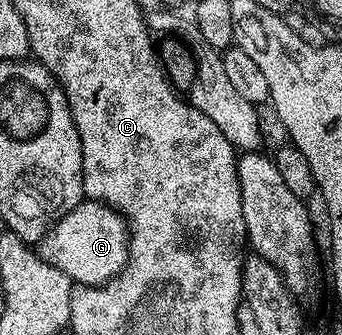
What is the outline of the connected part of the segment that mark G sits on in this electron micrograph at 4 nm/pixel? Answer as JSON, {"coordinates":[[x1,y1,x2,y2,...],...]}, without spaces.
{"coordinates":[[85,198,46,232,35,251,78,285,105,284,114,280,129,260,129,225,113,208]]}

